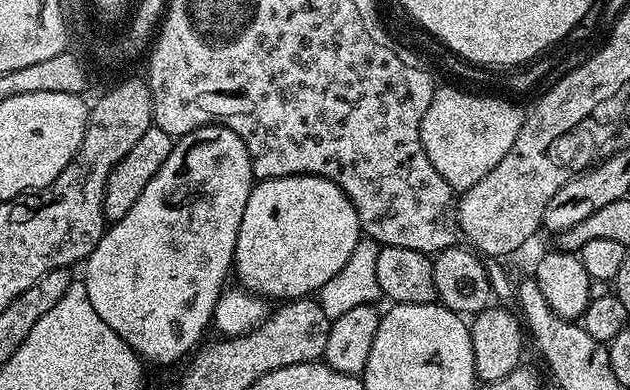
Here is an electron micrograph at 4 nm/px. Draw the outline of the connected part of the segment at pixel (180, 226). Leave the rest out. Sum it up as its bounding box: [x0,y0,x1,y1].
[83,125,254,364]

